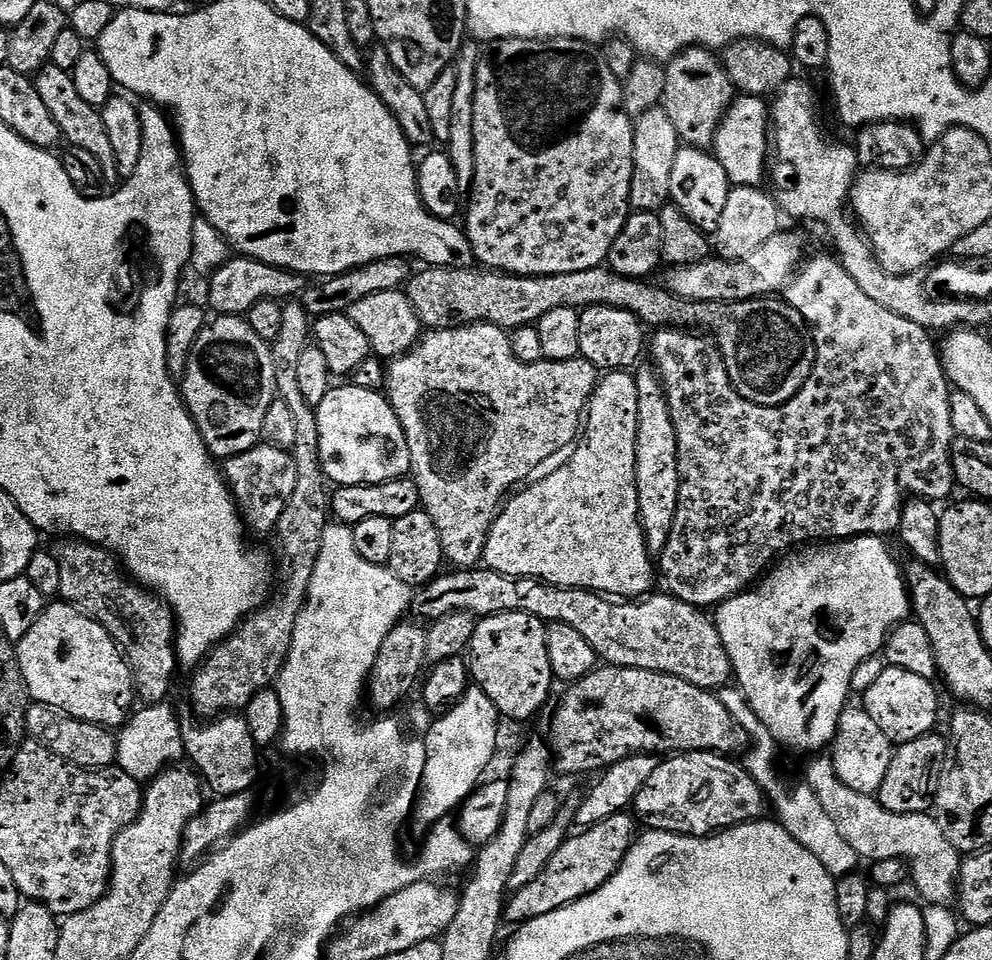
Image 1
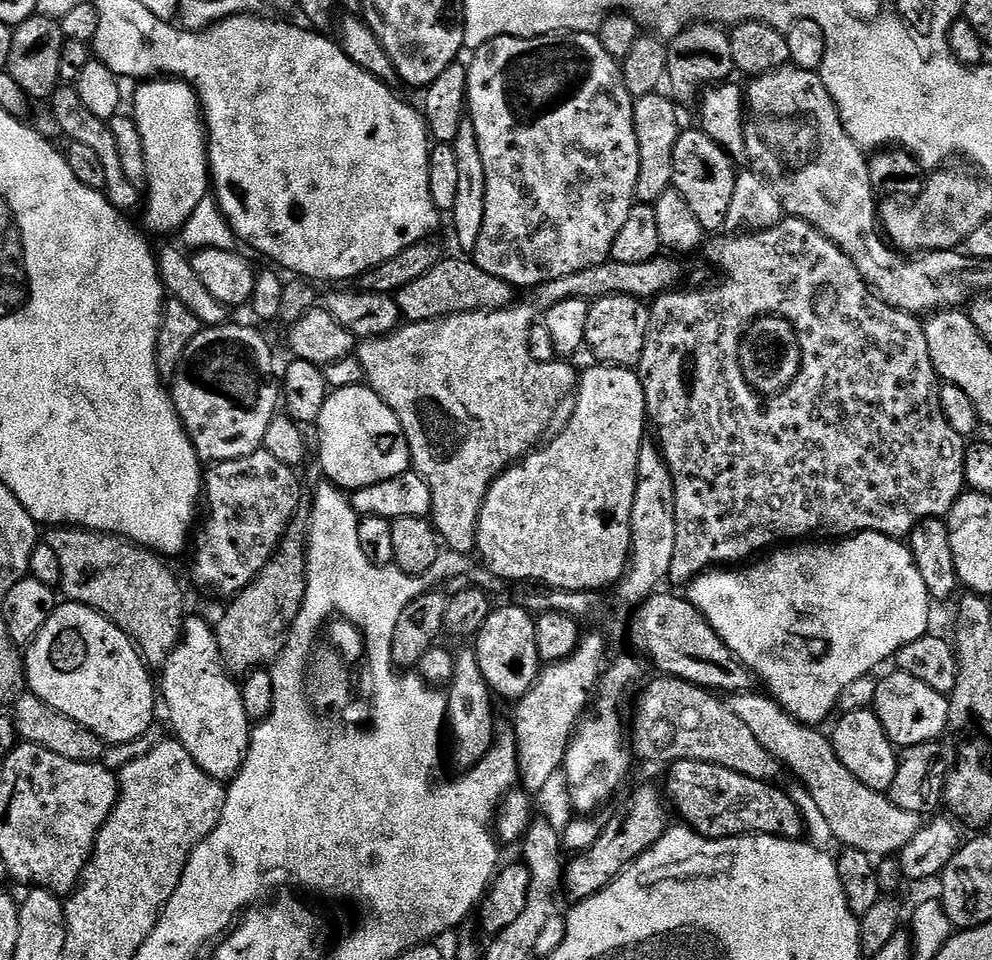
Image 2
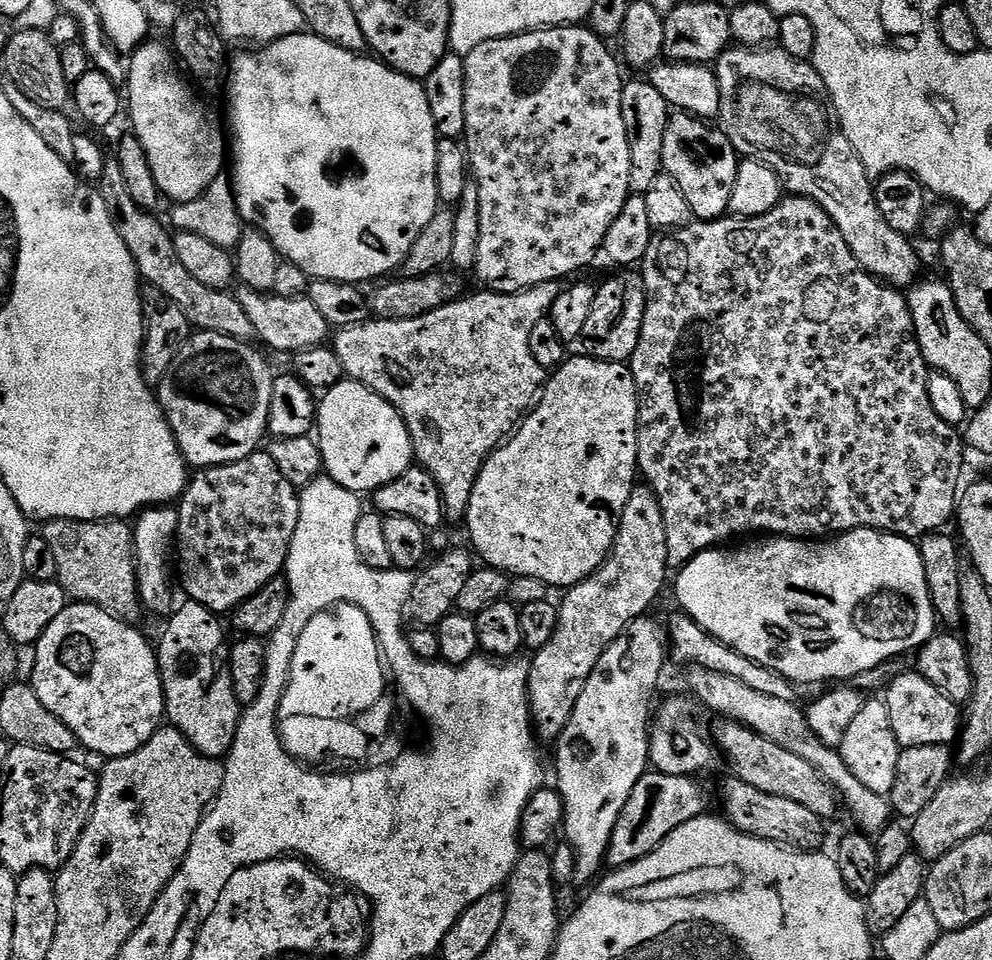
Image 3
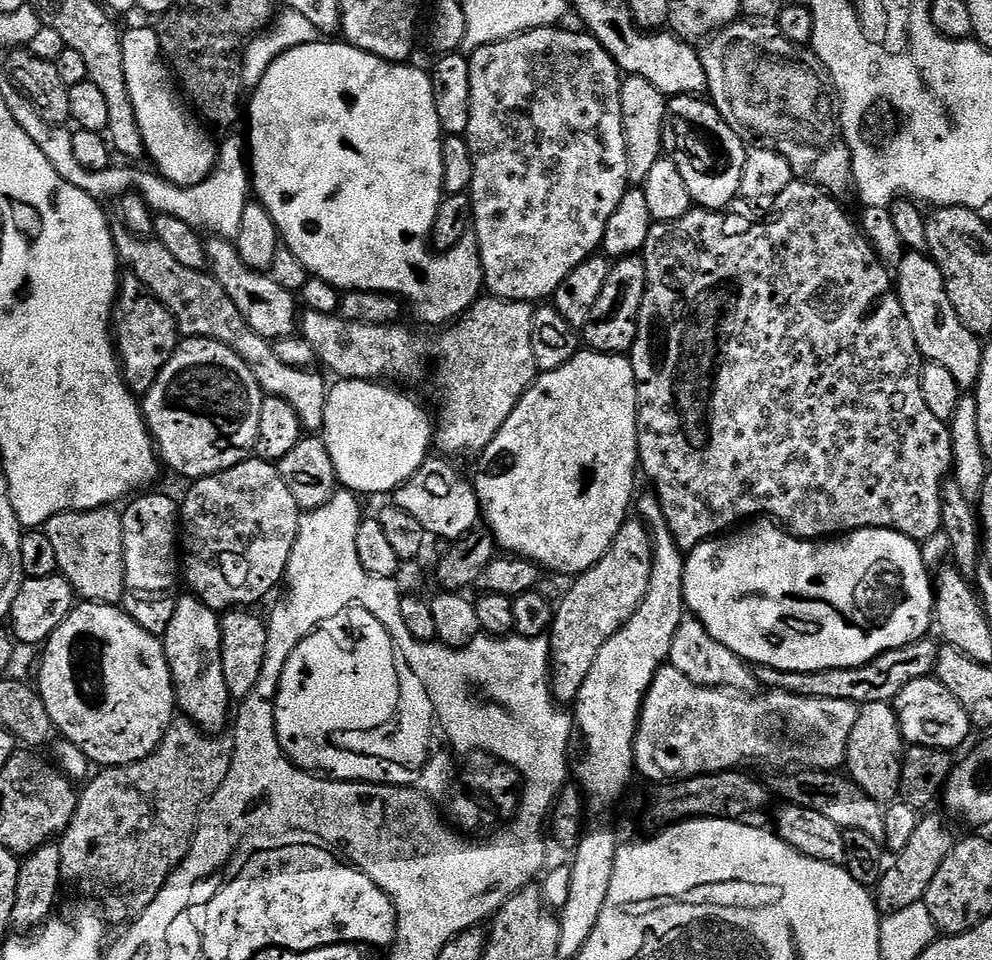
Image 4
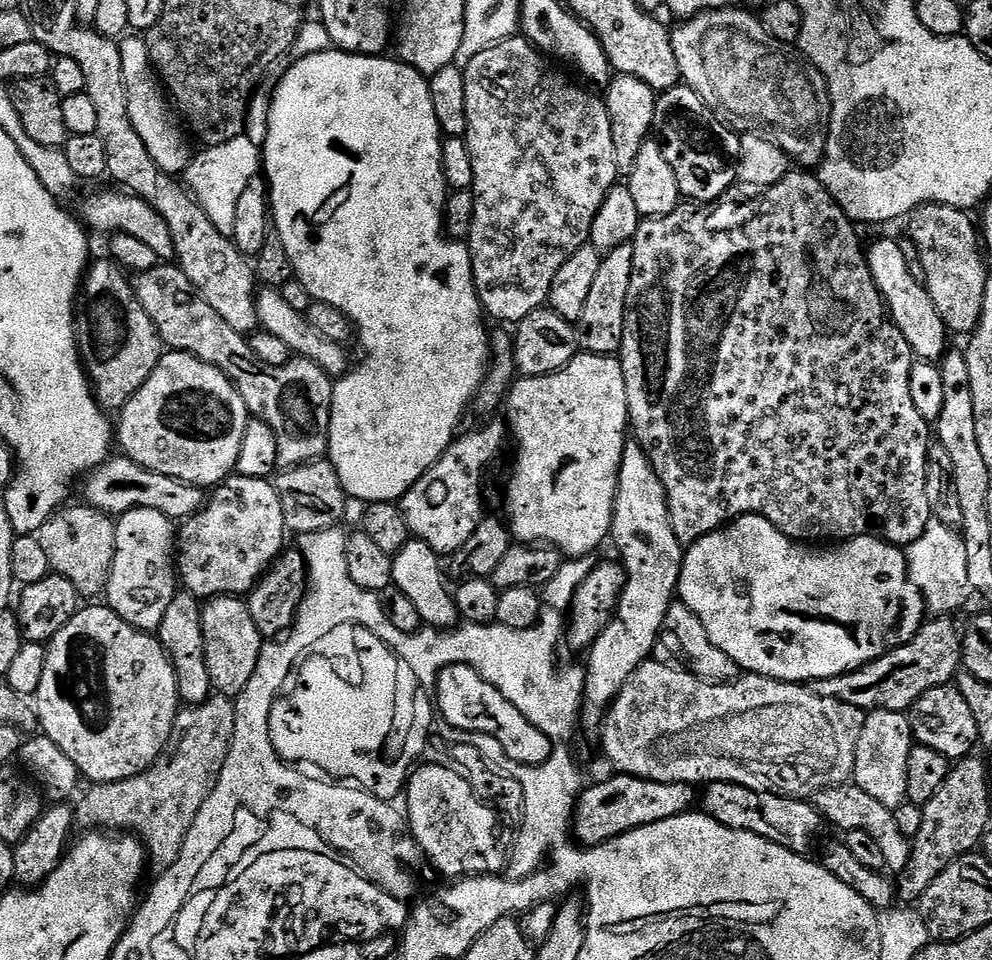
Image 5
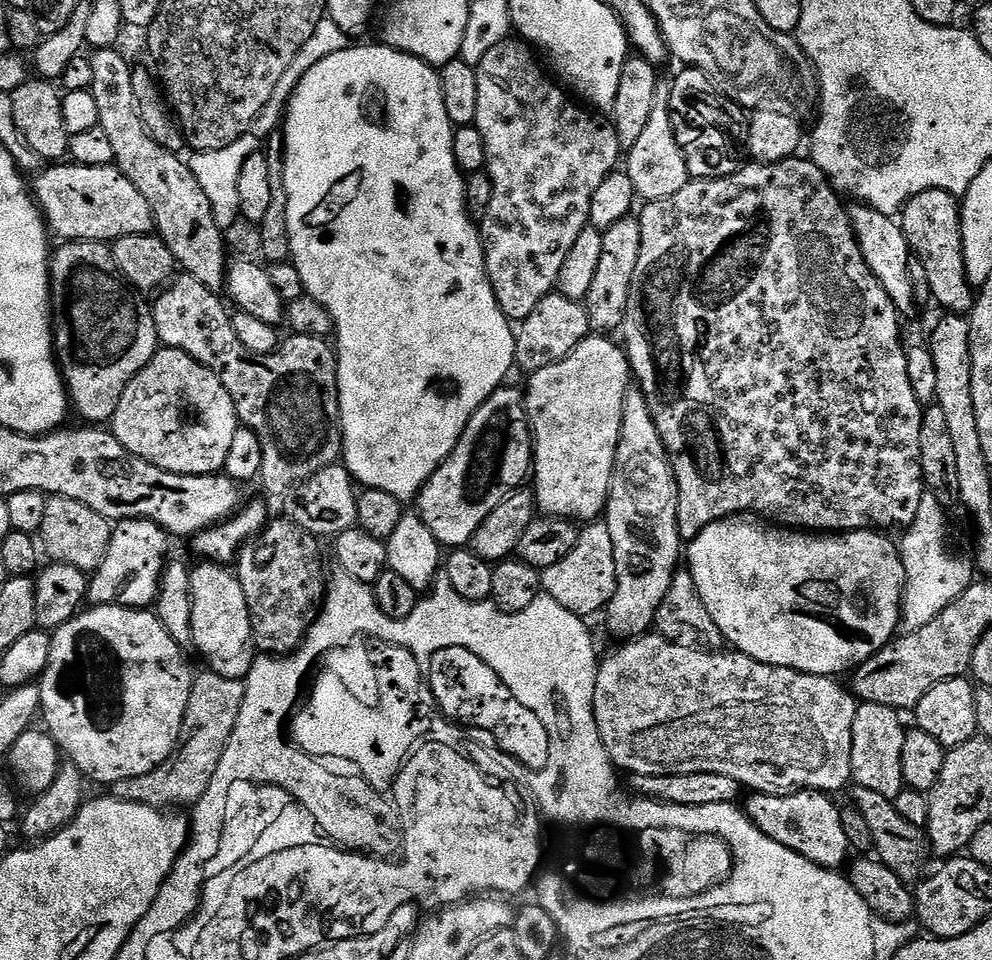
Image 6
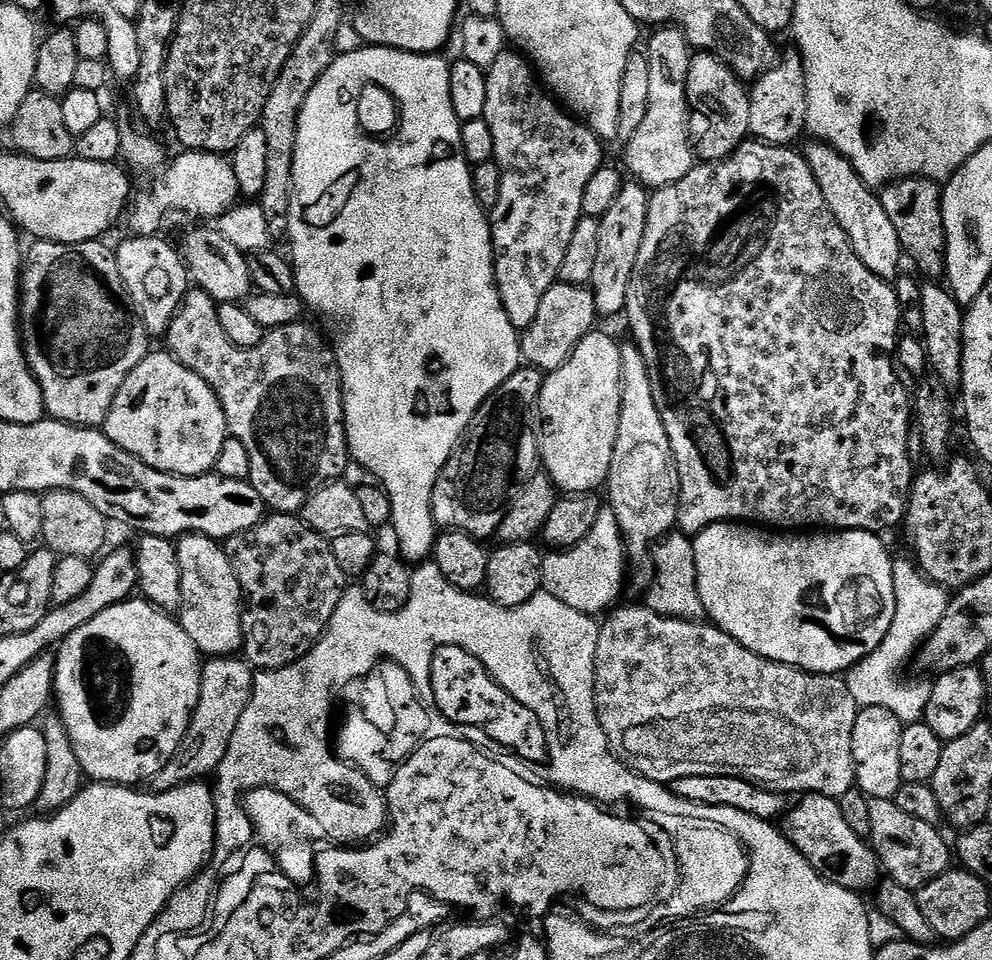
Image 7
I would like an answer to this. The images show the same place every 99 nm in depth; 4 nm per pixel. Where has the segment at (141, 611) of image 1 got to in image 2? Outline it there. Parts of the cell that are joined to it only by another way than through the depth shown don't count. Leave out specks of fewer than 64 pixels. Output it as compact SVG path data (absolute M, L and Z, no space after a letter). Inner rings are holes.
M56 526L46 536L46 542L50 550L58 557L62 565L62 578L60 579L59 591L65 592L67 599L74 604L81 604L87 608L93 608L98 614L102 614L118 630L122 630L134 642L134 646L140 652L149 669L163 669L170 654L176 649L184 635L184 592L176 581L176 576L167 568L165 561L151 548L141 548L110 532L92 532L88 528L75 526Z

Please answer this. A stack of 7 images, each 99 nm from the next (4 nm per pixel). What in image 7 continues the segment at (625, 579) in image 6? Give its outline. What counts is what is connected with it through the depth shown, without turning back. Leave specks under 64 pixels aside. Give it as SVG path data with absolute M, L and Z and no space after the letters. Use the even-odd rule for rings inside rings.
M646 374L629 375L624 381L618 442L614 442L614 458L610 462L606 481L607 492L607 503L617 516L624 540L630 565L630 584L641 590L647 589L652 583L654 571L650 545L663 540L677 527L680 519L680 475L662 414L652 393L652 383Z

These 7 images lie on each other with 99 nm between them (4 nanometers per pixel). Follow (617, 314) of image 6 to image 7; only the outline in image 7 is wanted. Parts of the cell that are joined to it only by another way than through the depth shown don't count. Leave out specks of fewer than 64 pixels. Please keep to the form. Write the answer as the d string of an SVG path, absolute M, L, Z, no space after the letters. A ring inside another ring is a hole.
M639 182L625 183L614 206L599 217L598 258L594 262L594 274L590 285L594 294L597 317L616 316L628 306L628 291L634 274L634 262L638 262L638 250L642 250L642 238L646 234L648 217L649 189Z

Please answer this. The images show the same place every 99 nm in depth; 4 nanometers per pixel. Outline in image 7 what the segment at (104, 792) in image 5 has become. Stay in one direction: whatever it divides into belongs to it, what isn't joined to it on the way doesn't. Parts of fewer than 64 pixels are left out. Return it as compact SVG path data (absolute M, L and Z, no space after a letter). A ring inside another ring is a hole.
M212 658L201 667L200 693L192 712L192 721L178 750L154 778L157 789L167 790L180 784L200 782L215 773L222 758L226 758L226 750L230 750L230 738L234 738L238 718L242 718L242 710L246 710L252 697L253 675L252 665L243 658Z

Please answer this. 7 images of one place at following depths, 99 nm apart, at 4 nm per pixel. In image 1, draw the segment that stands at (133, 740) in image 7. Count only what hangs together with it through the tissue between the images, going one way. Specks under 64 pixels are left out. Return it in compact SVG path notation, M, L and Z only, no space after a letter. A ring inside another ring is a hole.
M63 602L49 603L47 607L45 607L43 614L38 618L38 622L34 622L34 626L30 626L30 634L26 634L26 638L22 638L15 645L15 650L20 673L24 679L24 685L28 688L29 697L31 697L35 703L54 706L74 718L85 720L86 722L94 722L95 724L102 725L104 728L111 728L113 730L119 729L121 725L128 720L130 716L130 709L128 710L128 707L132 704L132 696L134 700L134 685L132 682L132 671L128 668L128 662L124 658L124 653L121 652L120 647L114 642L112 635L109 634L98 621L91 620L85 612L80 612L74 605L65 604Z

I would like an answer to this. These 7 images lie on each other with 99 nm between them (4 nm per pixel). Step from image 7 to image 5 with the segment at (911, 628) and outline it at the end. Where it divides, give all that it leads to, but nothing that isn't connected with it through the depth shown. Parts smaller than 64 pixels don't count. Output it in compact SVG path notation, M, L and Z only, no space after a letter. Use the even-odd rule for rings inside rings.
M933 517L923 534L907 547L906 555L909 576L929 609L936 608L940 611L937 613L948 614L948 611L959 606L956 598L969 589L969 574L966 544L957 529Z

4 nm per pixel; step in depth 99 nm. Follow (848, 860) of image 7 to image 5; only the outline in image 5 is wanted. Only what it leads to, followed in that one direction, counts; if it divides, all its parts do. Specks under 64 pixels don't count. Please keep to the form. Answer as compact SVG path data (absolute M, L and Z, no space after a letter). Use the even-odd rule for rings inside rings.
M714 780L707 785L709 788L702 792L703 811L715 816L723 824L758 834L770 842L781 844L783 848L789 848L792 852L804 854L809 851L807 848L811 846L812 839L815 838L820 824L822 825L822 817L807 799L795 800L792 797L795 795L781 794L764 786L751 788L750 785L739 784L736 780Z

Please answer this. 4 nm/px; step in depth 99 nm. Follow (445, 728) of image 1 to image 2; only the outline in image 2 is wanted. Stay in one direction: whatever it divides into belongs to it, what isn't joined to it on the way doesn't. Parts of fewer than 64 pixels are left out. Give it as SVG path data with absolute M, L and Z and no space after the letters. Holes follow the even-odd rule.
M468 646L455 653L454 678L447 689L448 719L447 731L452 731L452 740L456 743L456 760L461 769L473 768L487 752L498 735L496 712L492 709L494 693L489 688L486 678L482 678L482 666L478 666L475 647Z

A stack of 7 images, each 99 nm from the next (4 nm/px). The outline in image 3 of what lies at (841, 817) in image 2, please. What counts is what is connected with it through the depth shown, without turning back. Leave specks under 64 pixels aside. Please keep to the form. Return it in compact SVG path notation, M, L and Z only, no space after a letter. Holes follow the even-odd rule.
M691 667L689 669L688 684L693 694L699 702L704 704L710 711L716 712L732 721L743 724L745 728L754 730L759 736L774 742L775 745L782 746L783 749L790 750L797 754L806 762L810 762L836 789L839 799L842 801L842 808L852 815L855 826L864 834L879 834L890 821L894 813L888 796L874 794L874 790L869 790L858 781L854 774L850 773L845 760L840 756L837 749L822 743L813 733L808 724L807 715L803 709L795 703L780 701L775 697L767 697L758 690L753 690L750 686L745 686L737 679L729 678L724 674L717 674L705 667Z

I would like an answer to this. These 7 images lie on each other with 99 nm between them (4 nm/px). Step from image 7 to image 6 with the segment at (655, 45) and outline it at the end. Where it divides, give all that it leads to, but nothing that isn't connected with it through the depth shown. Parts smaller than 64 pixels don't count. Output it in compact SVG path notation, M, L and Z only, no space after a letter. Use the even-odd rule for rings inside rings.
M657 83L656 101L654 110L650 110L650 119L646 122L646 127L642 129L642 134L634 147L627 149L626 152L626 171L630 182L634 182L634 190L641 201L651 202L653 200L665 200L682 186L686 186L690 179L686 158L676 141L674 128L672 126L672 115L668 109L668 97L670 88L667 83Z

